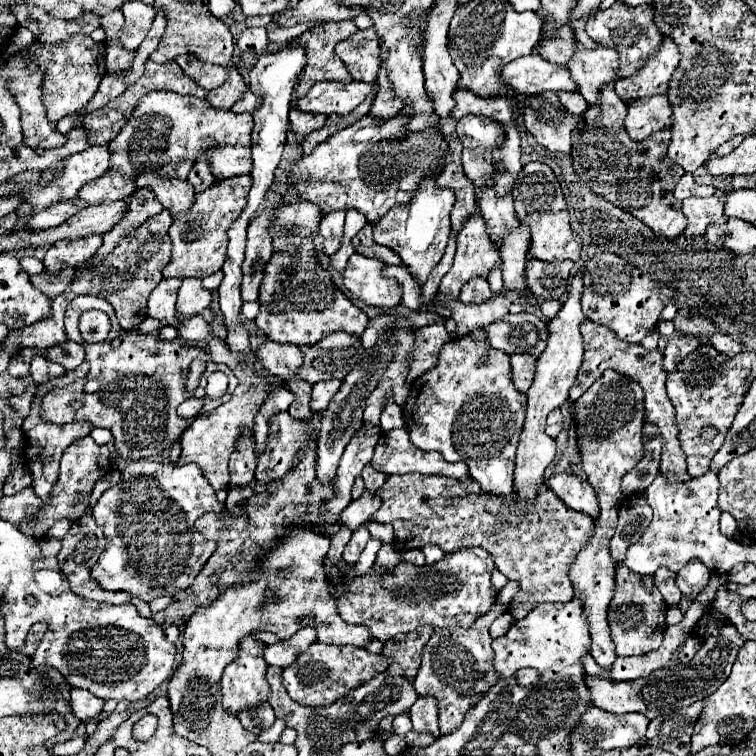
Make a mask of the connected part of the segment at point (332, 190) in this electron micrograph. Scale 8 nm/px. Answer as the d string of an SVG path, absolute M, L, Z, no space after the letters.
M404 113L390 121L378 121L366 115L354 125L328 137L310 155L304 155L292 167L290 185L296 187L302 199L310 199L318 205L322 213L358 209L370 223L374 223L392 205L402 203L412 195L416 183L428 173L428 163L436 163L438 171L442 171L444 165L448 143L438 127L436 131L420 131L416 135L404 135L400 127L404 127Z

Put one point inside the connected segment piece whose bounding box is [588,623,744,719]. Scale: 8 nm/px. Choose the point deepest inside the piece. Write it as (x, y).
(675, 686)

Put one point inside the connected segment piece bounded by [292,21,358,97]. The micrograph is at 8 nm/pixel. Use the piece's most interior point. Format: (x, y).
(323, 65)

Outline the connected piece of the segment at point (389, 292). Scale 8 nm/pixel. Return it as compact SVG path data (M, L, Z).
M354 253L344 269L346 289L380 311L394 309L402 299L402 285L396 279L386 277L384 267L386 263L382 259Z

